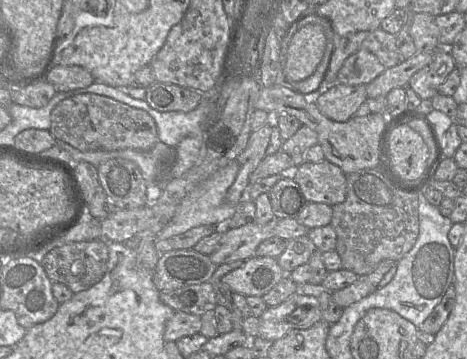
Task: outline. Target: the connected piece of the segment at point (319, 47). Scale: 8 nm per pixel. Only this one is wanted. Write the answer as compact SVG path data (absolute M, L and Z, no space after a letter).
M299 22L286 54L285 76L291 81L311 76L324 56L325 47L326 36L321 25Z

